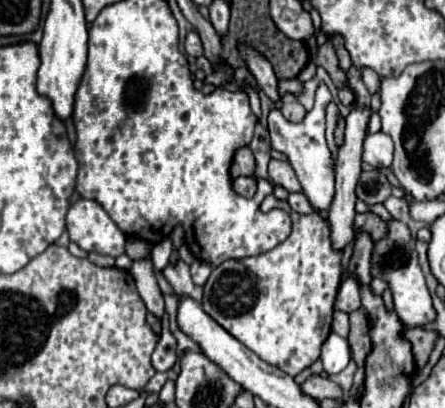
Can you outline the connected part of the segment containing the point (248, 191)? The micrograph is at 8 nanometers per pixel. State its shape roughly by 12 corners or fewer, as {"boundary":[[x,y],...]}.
{"boundary":[[240,176],[232,182],[236,194],[250,198],[256,178]]}

